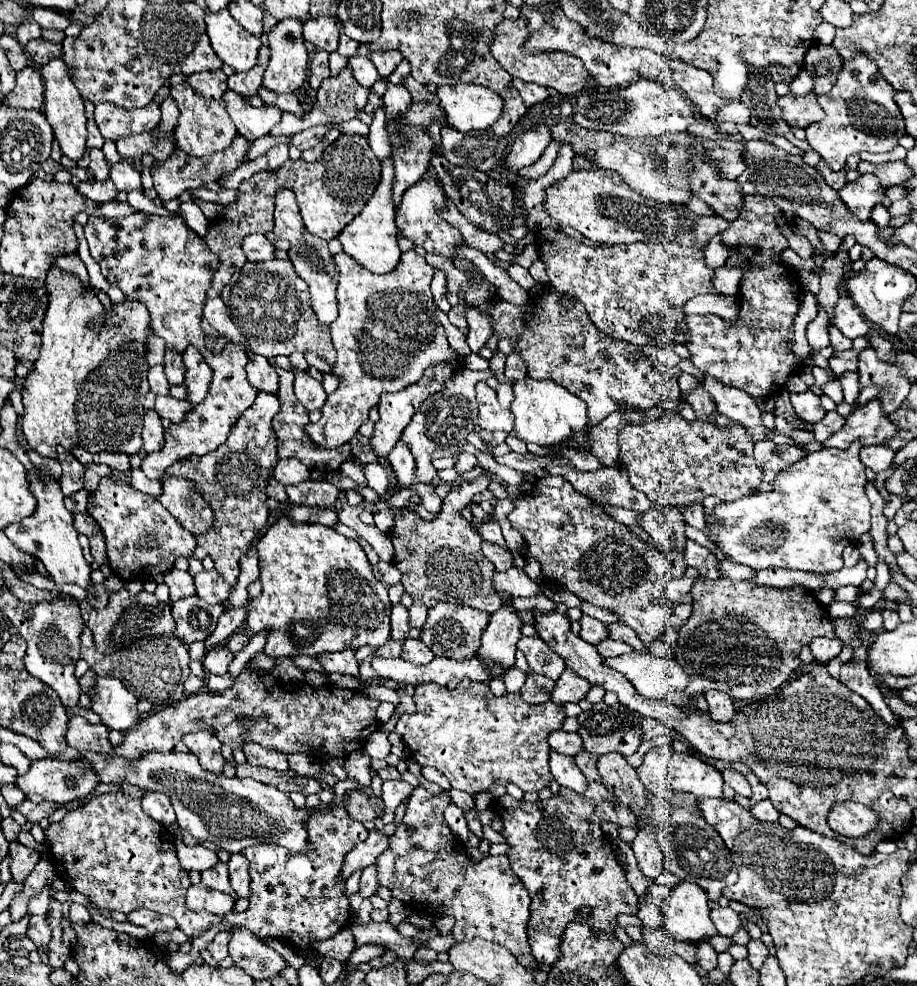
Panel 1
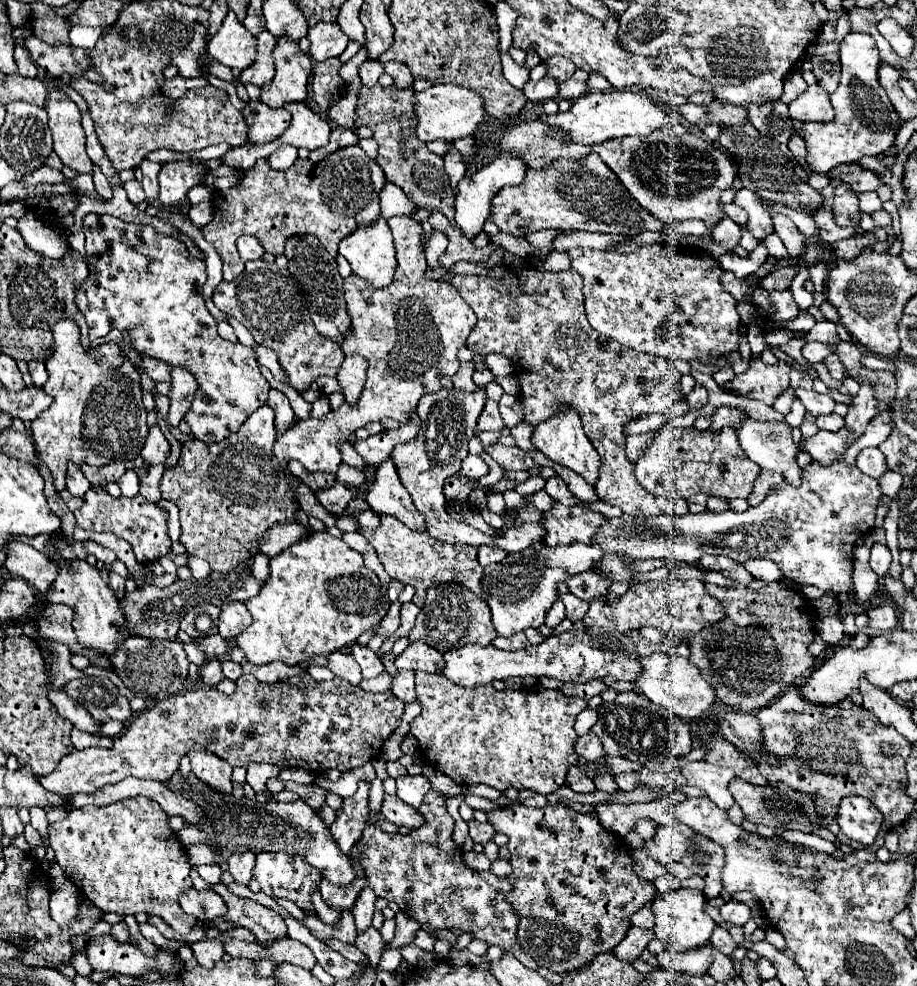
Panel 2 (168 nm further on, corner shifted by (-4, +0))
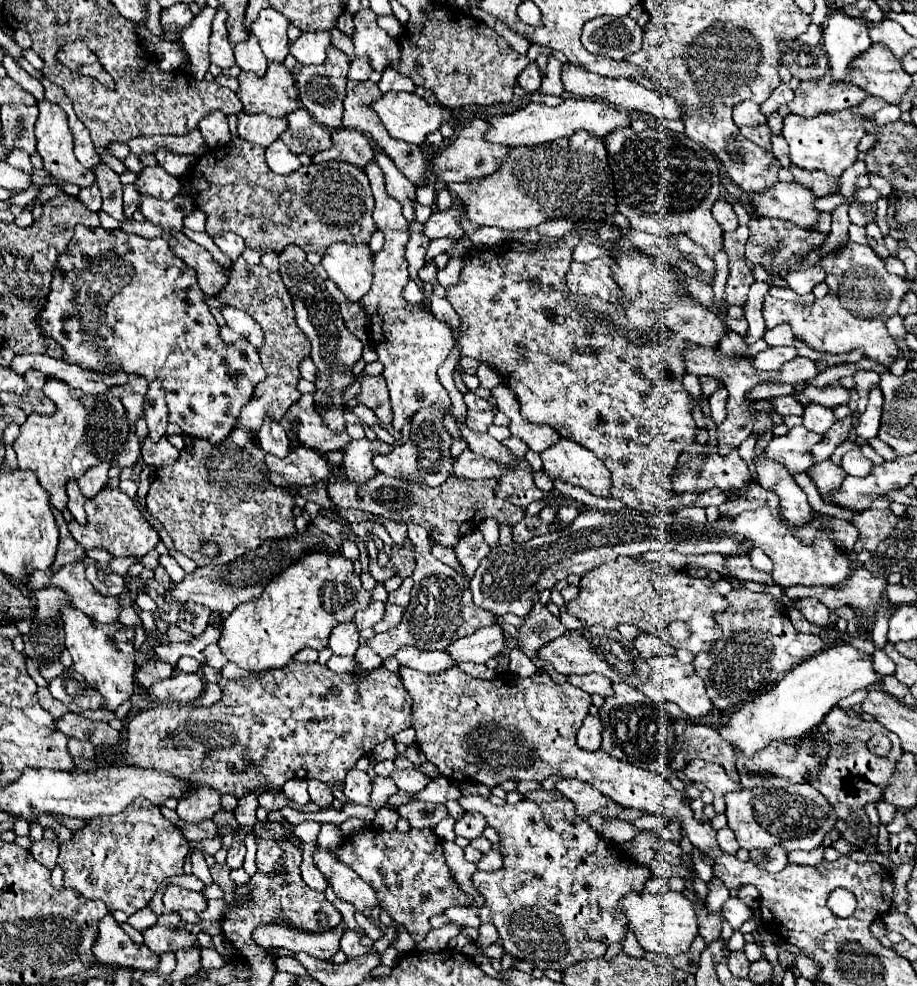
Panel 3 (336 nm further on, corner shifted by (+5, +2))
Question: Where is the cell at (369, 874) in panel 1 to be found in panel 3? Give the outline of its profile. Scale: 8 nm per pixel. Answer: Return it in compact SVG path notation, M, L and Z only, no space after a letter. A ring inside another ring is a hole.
M352 930L344 932L344 936L340 940L340 948L342 948L342 952L346 954L348 960L354 960L356 956L364 954L364 946L360 944L360 936L356 932L352 932Z

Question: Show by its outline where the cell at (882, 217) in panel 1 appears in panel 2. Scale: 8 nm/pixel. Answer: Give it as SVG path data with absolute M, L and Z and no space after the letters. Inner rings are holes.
M867 192L867 194L859 194L859 198L861 198L861 210L863 212L867 212L867 214L873 214L873 212L877 212L877 210L881 210L883 208L883 202L879 200L879 196L875 194L875 192Z

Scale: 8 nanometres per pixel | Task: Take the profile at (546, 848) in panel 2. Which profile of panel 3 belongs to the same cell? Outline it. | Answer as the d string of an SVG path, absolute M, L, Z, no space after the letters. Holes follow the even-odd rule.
M480 794L462 796L458 804L466 812L480 812L486 822L500 834L500 846L504 856L504 868L498 872L476 872L472 882L476 890L486 898L486 908L453 906L444 912L458 926L480 928L484 922L492 922L498 932L498 944L518 960L530 960L540 970L554 968L566 970L570 964L590 958L602 958L606 948L626 938L626 918L618 912L618 902L628 892L642 892L646 880L652 876L648 866L636 860L626 860L624 852L610 852L608 844L596 836L586 820L574 816L574 804L564 798L536 804L532 800L520 800L516 804L494 806Z

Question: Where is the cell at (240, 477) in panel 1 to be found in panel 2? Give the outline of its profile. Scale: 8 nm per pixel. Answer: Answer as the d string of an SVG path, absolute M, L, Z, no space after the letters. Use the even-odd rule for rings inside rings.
M269 404L255 410L247 422L239 428L237 434L231 434L219 444L205 444L201 440L187 440L181 448L181 456L177 466L167 468L161 478L161 494L163 498L175 502L181 510L181 544L189 554L203 558L211 564L215 572L233 572L241 562L251 558L257 552L257 542L265 530L269 530L277 522L293 522L297 504L293 500L293 492L285 480L285 472L279 460L273 454L273 444L277 440L275 430L275 412Z

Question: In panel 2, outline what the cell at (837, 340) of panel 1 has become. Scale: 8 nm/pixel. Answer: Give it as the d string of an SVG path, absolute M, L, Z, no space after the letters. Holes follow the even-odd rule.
M807 342L801 352L811 364L817 364L817 362L823 362L829 354L833 354L835 346L829 346L829 344L823 344L823 342Z

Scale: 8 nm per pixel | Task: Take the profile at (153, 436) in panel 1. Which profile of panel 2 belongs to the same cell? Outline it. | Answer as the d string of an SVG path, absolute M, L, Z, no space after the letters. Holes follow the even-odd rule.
M159 424L151 426L145 446L141 450L141 456L145 458L145 462L147 464L163 464L169 458L169 450L171 450L171 446L169 446L165 434L161 432Z

